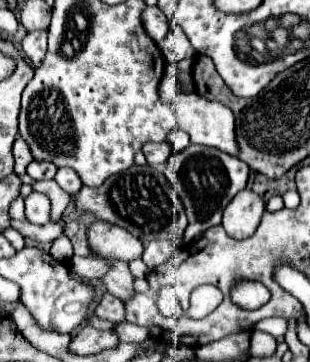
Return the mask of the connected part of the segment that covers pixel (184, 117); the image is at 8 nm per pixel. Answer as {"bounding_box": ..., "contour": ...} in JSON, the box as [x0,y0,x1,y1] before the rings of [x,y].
{"bounding_box":[159,76,237,154],"contour":[[[165,76],[161,80],[161,86],[159,86],[159,94],[161,94],[161,100],[171,104],[175,114],[177,114],[177,122],[179,122],[179,128],[185,130],[189,136],[191,136],[191,142],[193,144],[203,144],[203,146],[213,146],[213,148],[219,148],[227,154],[237,154],[237,142],[235,142],[235,118],[233,118],[233,112],[221,104],[221,102],[213,102],[213,100],[205,100],[203,96],[191,92],[191,94],[185,94],[181,92],[181,88],[177,86],[177,82],[171,78],[171,76]]]}

